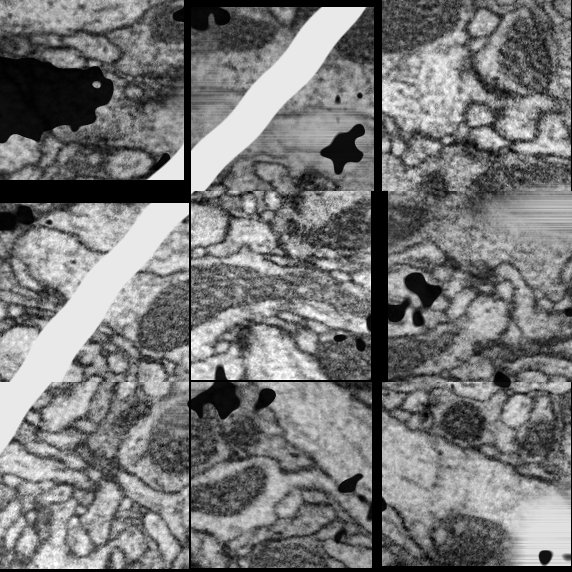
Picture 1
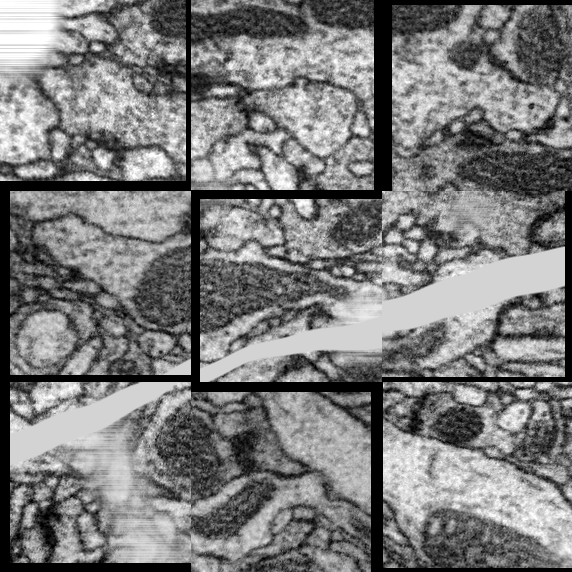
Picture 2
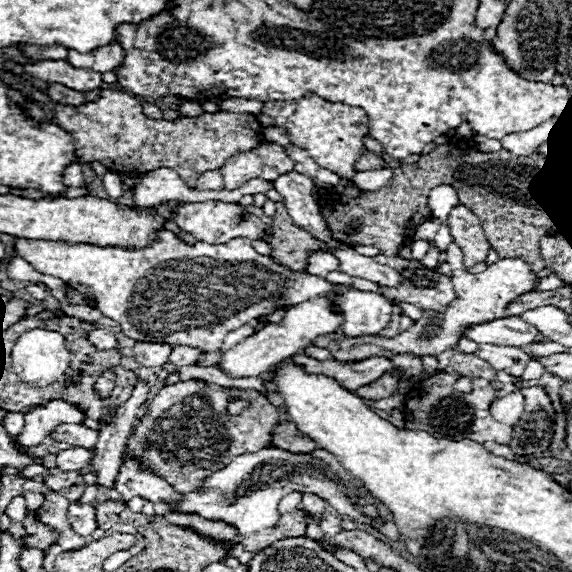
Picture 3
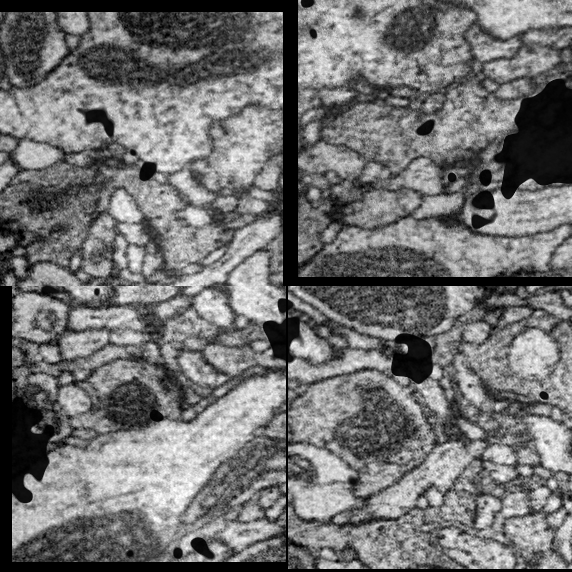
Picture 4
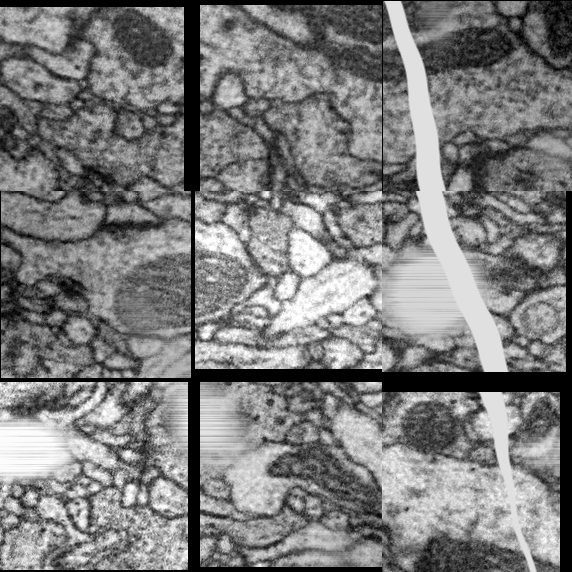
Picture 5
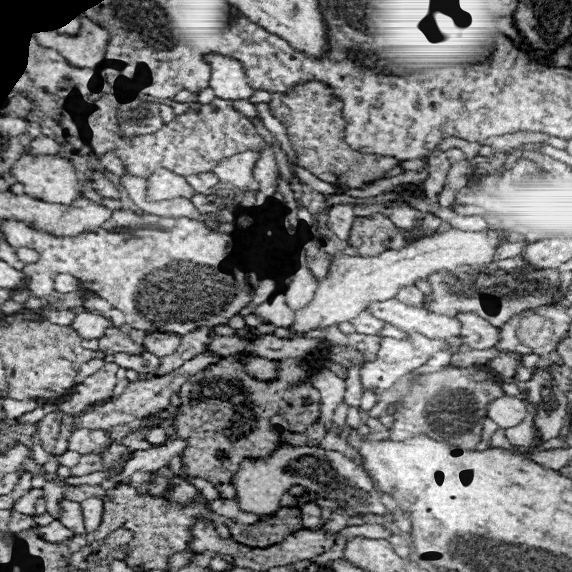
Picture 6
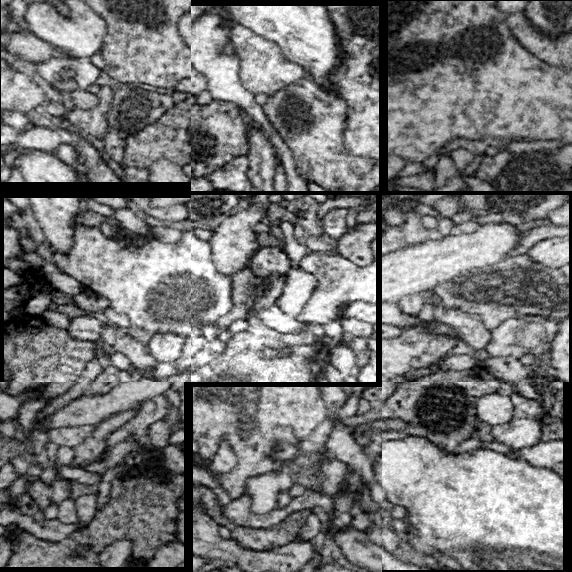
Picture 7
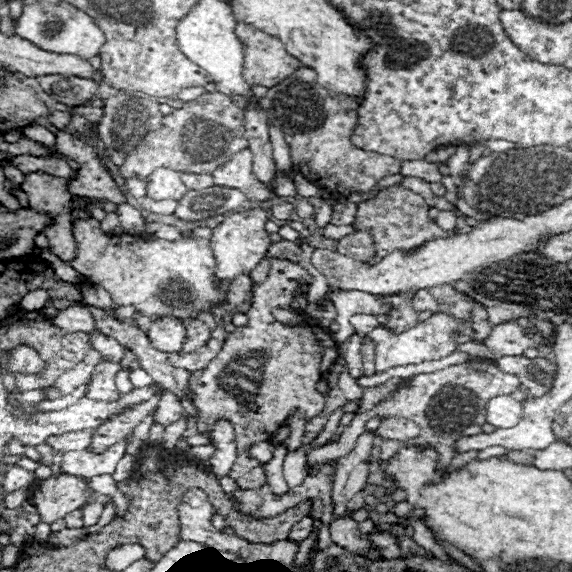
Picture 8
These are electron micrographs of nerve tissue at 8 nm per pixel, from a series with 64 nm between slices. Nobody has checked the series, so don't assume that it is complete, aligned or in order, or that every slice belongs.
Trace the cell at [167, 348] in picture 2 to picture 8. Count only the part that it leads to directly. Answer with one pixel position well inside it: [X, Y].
[167, 335]

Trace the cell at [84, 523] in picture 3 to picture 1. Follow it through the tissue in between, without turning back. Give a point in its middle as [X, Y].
[80, 543]

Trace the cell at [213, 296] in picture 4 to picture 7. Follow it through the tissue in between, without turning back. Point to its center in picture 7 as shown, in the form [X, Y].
[363, 330]

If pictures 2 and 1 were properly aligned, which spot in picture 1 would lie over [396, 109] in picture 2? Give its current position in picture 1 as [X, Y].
[399, 123]

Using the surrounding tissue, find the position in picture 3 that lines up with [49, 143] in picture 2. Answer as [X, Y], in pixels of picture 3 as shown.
[60, 171]

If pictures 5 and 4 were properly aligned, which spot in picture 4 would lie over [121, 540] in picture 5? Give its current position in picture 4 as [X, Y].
[442, 538]

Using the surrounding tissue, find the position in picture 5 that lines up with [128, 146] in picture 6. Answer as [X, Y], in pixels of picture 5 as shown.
[111, 156]

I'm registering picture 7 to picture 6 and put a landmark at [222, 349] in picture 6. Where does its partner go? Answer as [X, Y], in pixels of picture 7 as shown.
[216, 353]

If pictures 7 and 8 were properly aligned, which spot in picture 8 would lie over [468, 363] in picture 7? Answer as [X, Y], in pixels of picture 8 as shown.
[471, 360]

